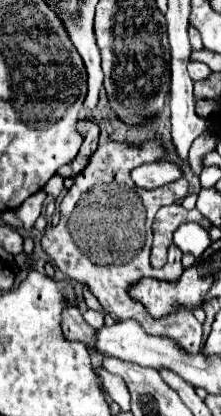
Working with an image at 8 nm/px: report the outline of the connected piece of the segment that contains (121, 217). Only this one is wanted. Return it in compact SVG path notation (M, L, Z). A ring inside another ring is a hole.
M147 141L139 147L127 143L103 143L91 155L87 167L73 179L73 187L65 193L59 207L59 223L45 231L41 247L55 261L55 265L71 279L89 287L89 291L99 299L109 315L119 319L137 319L143 329L151 335L173 337L187 353L199 351L201 343L201 323L191 311L175 311L163 319L151 319L139 301L131 301L129 289L135 281L153 277L159 281L177 281L183 273L181 251L171 245L167 253L167 263L163 267L153 267L149 263L151 255L151 223L155 213L165 207L179 203L188 193L188 181L180 178L163 189L143 191L135 187L129 171L135 165L147 163L147 159L157 159L165 149L157 141Z

